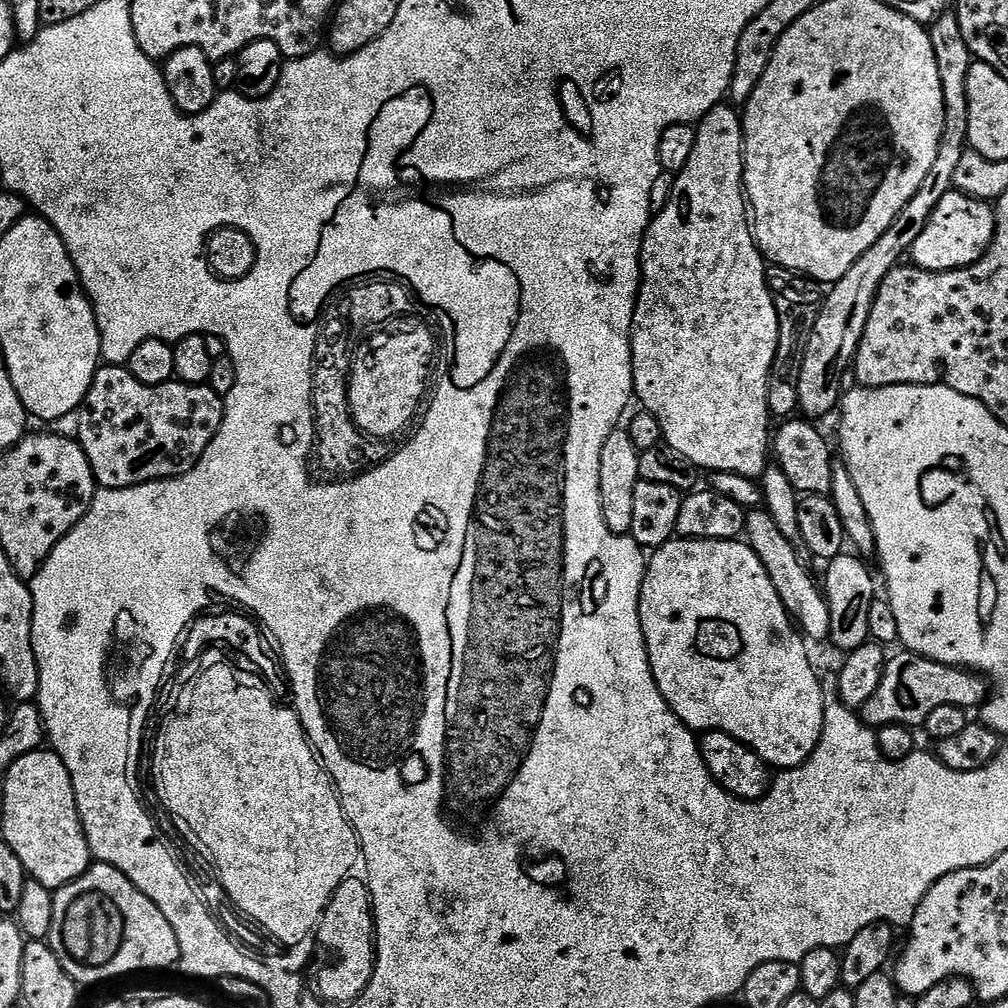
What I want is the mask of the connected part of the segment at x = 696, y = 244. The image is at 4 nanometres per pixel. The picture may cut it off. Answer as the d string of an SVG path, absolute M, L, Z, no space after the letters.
M721 106L710 110L695 125L696 141L690 153L690 162L683 170L675 173L674 190L670 202L661 212L653 215L640 251L640 293L636 295L636 309L632 319L632 387L635 399L640 400L639 407L648 412L660 427L662 440L667 447L678 450L694 466L705 473L725 472L740 474L747 480L756 480L764 475L770 464L770 428L768 432L768 376L772 372L772 363L777 356L778 314L776 303L772 301L772 291L768 288L766 261L756 247L753 225L750 223L750 208L746 203L744 191L744 121L741 113L732 106Z

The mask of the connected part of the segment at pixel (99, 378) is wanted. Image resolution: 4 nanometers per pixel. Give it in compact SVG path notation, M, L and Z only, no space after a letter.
M101 366L78 409L81 430L78 443L92 467L100 488L133 488L155 480L185 476L204 457L206 446L218 434L224 417L224 401L207 384L169 382L146 386L124 366Z

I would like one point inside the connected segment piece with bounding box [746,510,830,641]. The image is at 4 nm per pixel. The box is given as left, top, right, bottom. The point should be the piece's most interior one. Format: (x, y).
(804, 600)

